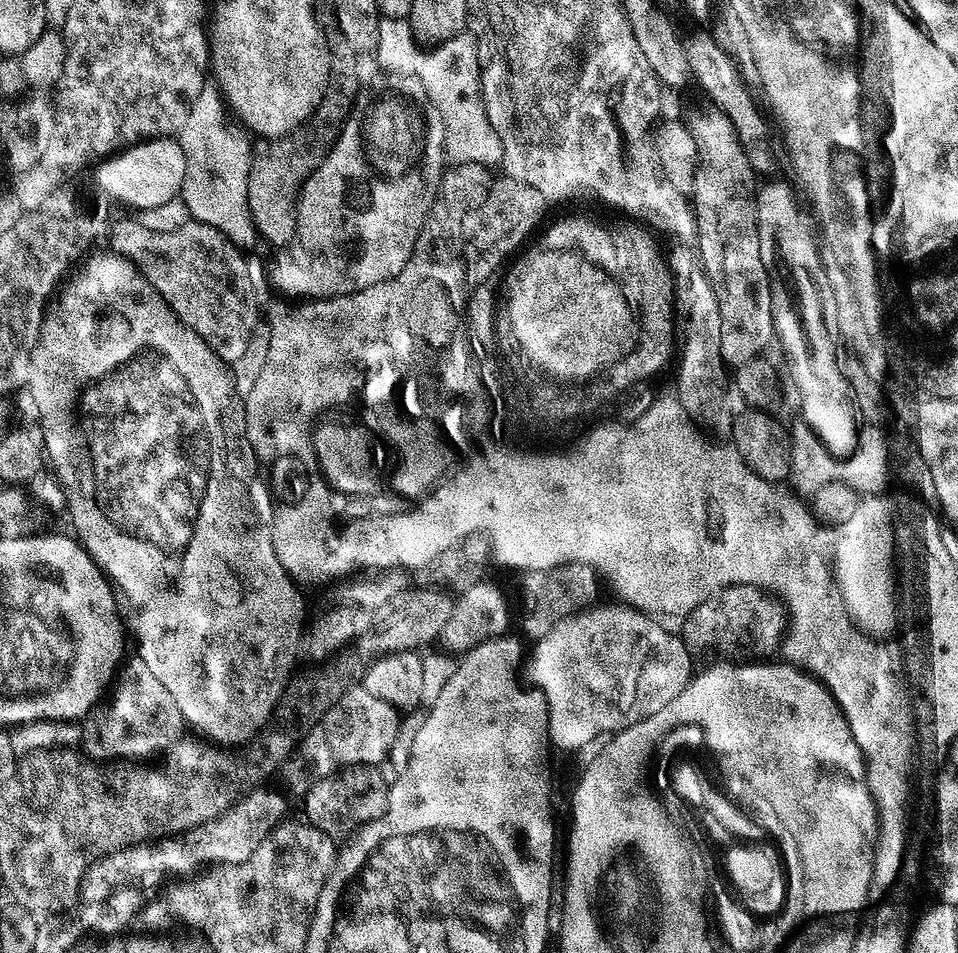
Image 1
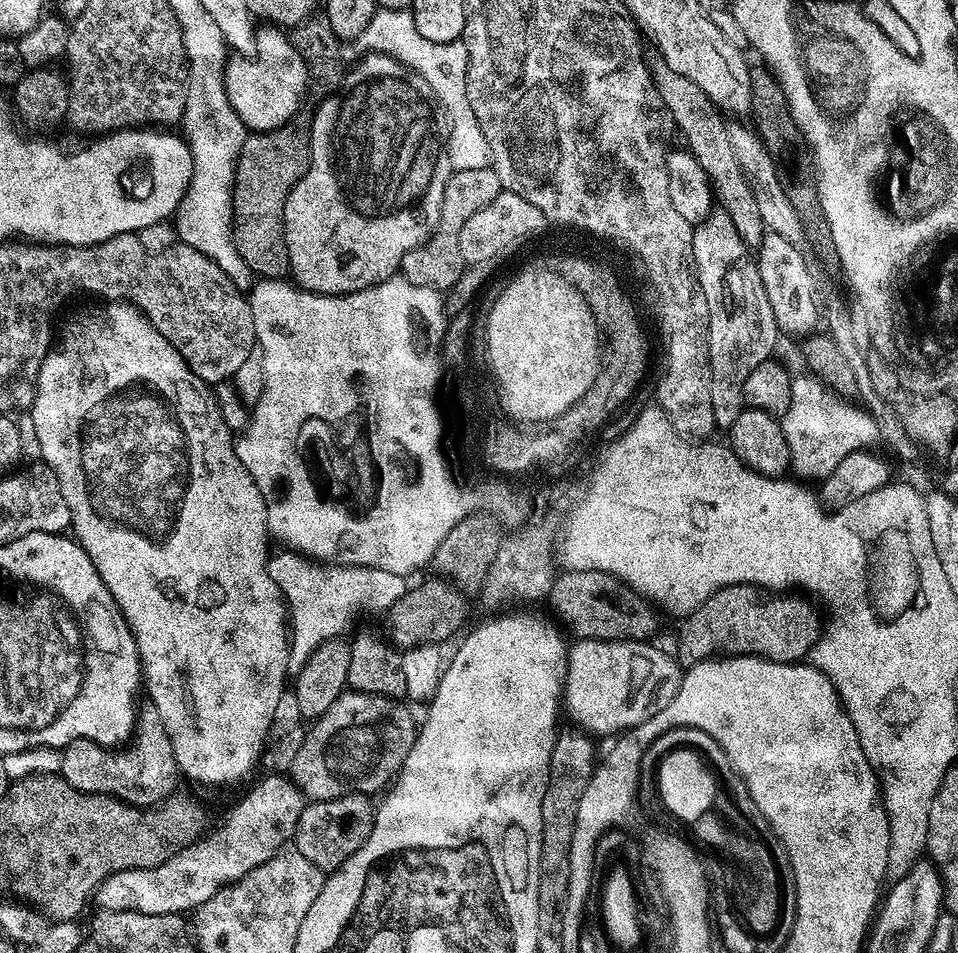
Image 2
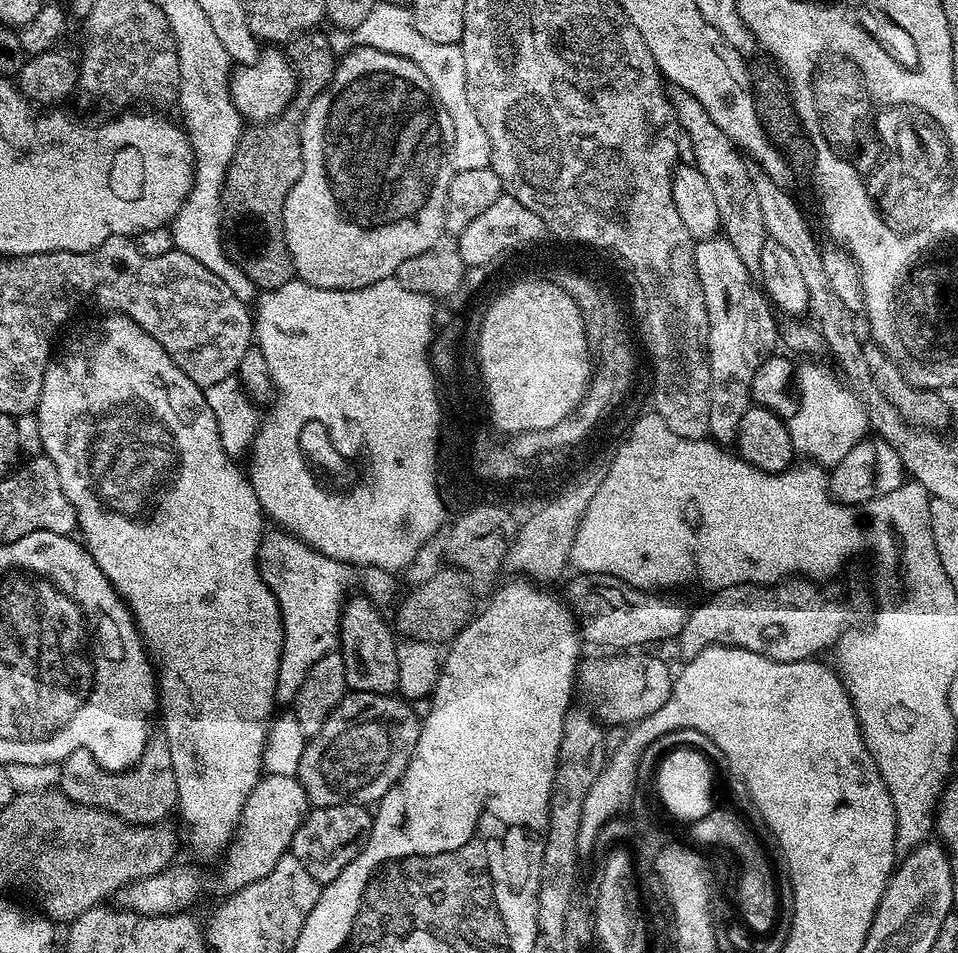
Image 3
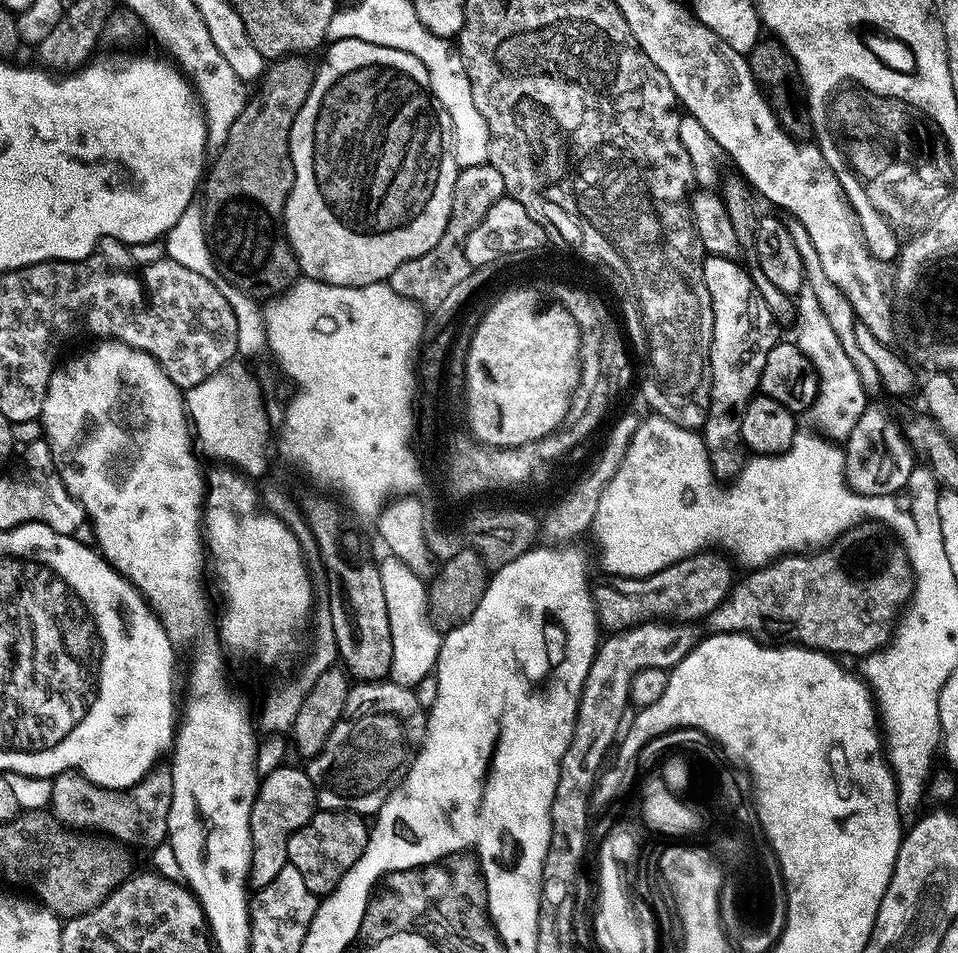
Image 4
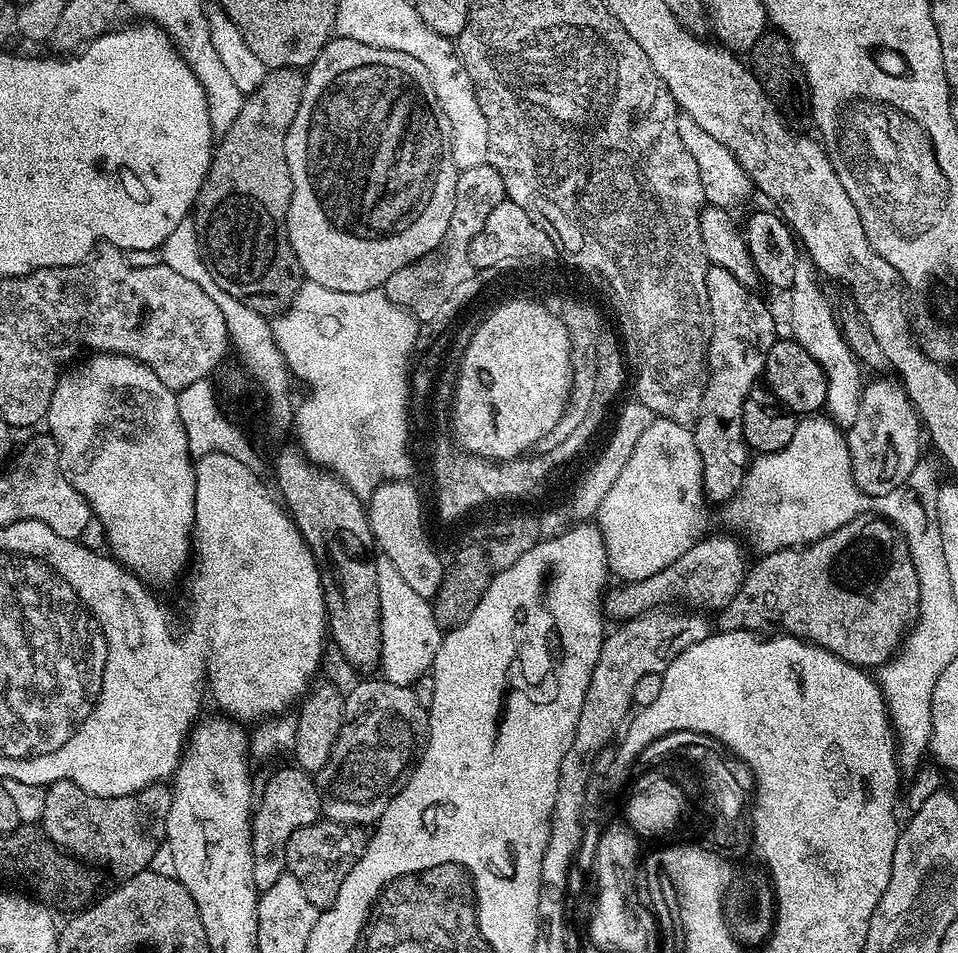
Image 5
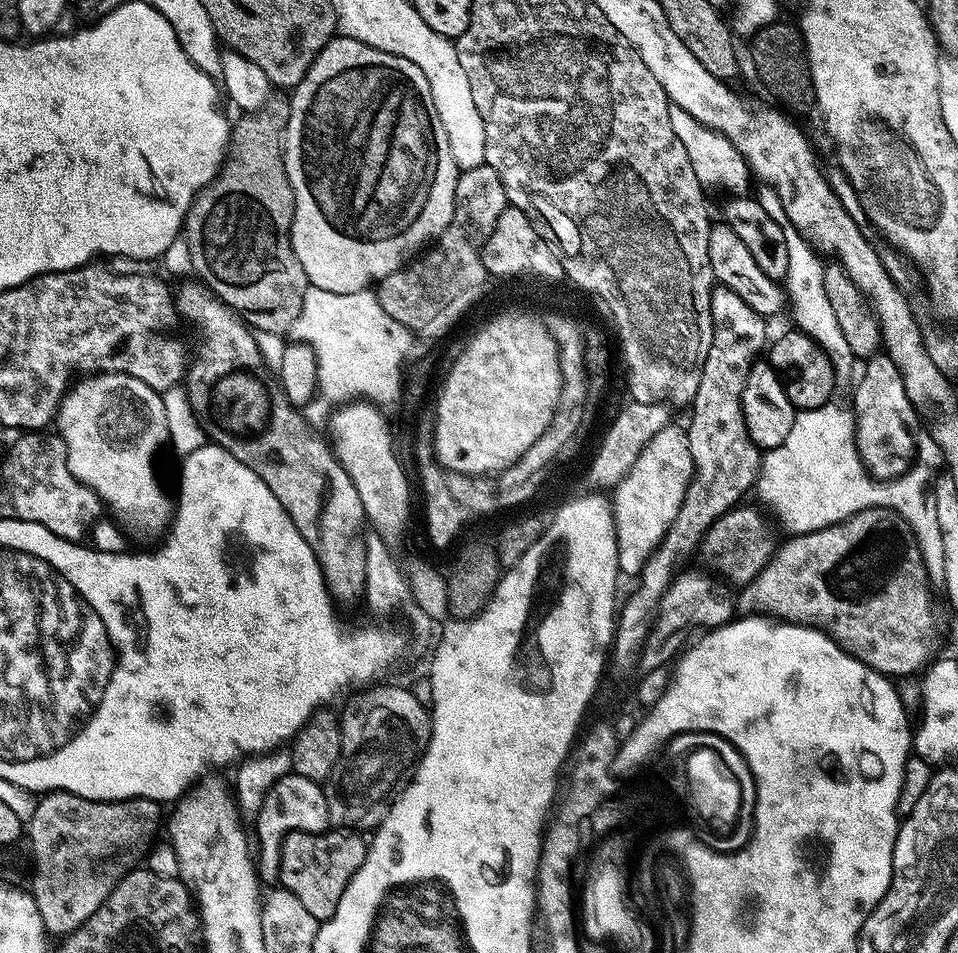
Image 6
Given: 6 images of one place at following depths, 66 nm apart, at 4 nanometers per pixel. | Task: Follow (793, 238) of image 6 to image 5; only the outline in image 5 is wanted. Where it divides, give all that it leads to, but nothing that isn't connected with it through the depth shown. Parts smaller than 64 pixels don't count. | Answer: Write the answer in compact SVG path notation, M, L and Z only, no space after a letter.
M800 258L796 261L794 282L790 289L792 295L792 332L795 340L807 350L811 356L822 366L824 376L828 380L826 386L827 415L833 424L841 429L851 428L854 418L858 418L860 399L864 393L865 377L860 377L862 366L853 355L847 341L844 340L841 321L832 313L824 292L820 289L818 273L811 260Z

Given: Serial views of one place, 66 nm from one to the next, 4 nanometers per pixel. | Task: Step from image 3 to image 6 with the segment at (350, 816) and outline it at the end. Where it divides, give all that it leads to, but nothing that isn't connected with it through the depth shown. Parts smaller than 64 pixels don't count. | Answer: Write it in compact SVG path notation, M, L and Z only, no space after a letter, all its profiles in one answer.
M356 830L292 832L282 842L279 883L294 893L316 920L323 922L336 913L350 878L362 866L368 844L360 836L363 835Z

